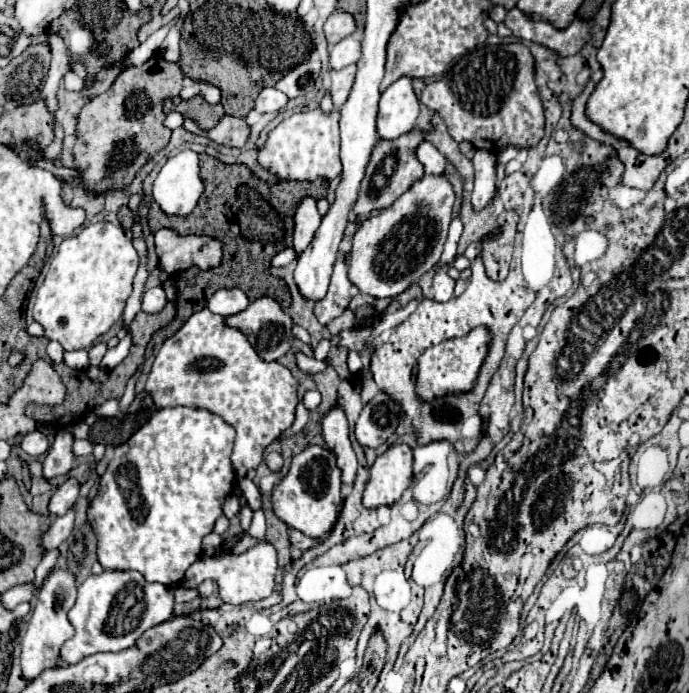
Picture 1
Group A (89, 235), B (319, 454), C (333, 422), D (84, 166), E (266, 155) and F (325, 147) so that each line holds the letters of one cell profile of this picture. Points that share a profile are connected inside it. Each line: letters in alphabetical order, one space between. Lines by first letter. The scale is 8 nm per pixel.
A
B
C
D
E F

